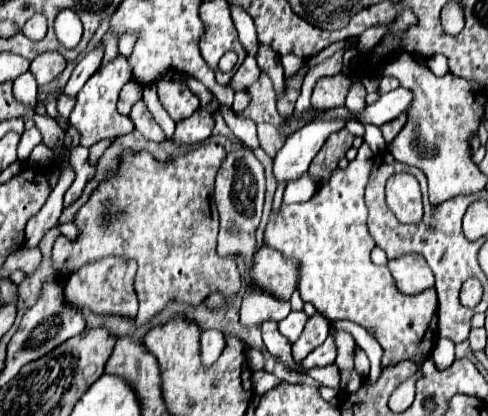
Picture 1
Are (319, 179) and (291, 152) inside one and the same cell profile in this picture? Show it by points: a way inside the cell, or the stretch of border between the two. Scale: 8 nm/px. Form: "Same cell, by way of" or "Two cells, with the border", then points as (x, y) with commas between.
Two cells, with the border (308, 173), (313, 158), (319, 153), (321, 146), (324, 146), (325, 140), (332, 133), (337, 133), (339, 130), (344, 129)

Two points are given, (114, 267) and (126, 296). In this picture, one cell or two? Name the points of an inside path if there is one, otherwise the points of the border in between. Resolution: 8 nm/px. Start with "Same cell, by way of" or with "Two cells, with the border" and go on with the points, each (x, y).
Same cell, by way of (119, 282)

